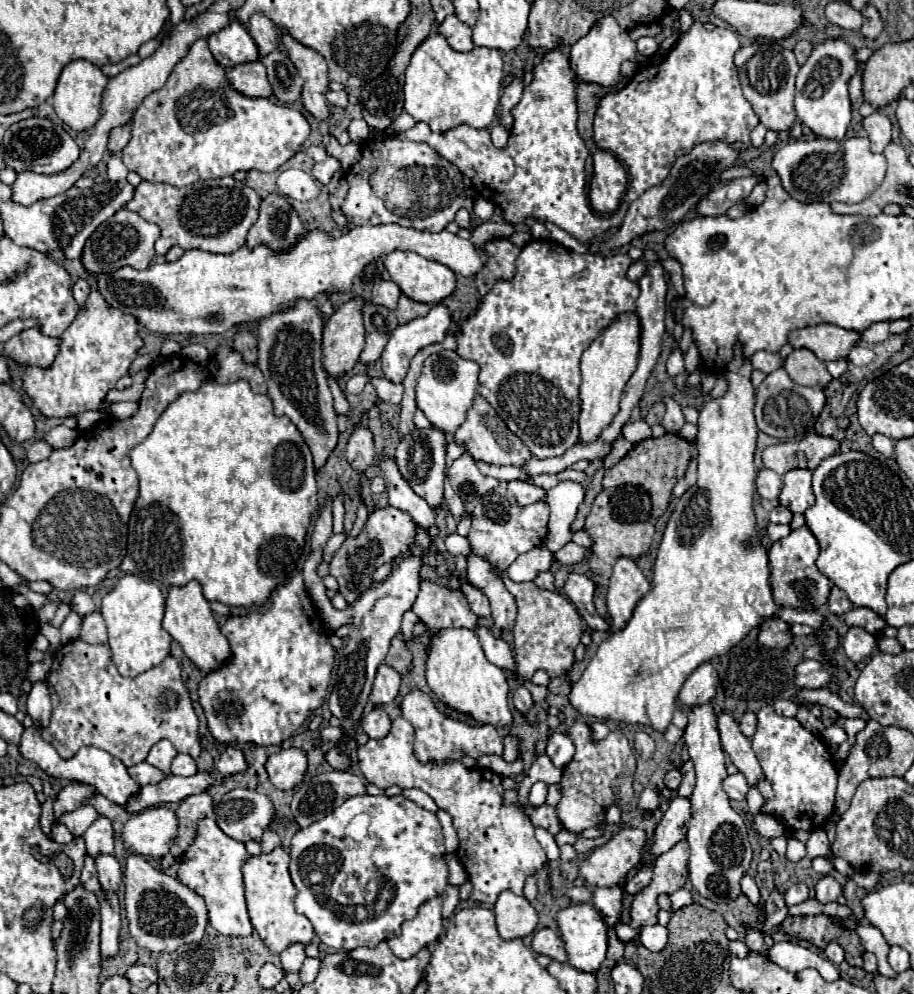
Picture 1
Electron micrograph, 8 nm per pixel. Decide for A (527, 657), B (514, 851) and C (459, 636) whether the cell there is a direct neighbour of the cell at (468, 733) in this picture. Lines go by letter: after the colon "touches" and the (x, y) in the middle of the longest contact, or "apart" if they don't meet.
A: apart
B: touches (412, 746)
C: touches (488, 724)

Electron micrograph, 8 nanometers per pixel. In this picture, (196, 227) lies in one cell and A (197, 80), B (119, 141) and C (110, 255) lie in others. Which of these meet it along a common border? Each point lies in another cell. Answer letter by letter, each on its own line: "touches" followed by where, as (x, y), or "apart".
A: touches (187, 184)
B: apart
C: touches (151, 222)

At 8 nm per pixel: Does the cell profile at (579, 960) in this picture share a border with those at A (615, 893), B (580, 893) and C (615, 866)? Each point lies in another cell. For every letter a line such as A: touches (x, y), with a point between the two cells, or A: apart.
A: touches (601, 914)
B: touches (580, 902)
C: apart

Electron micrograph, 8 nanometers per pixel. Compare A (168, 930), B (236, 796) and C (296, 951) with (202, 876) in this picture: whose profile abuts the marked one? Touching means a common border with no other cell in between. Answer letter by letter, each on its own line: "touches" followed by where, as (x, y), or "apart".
A: touches (197, 894)
B: touches (225, 832)
C: apart

